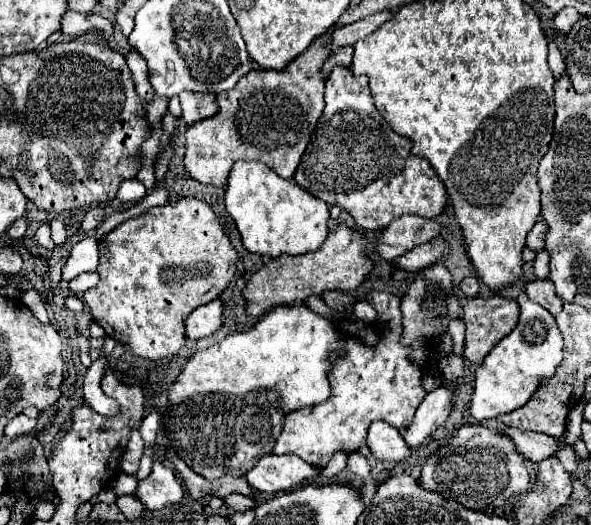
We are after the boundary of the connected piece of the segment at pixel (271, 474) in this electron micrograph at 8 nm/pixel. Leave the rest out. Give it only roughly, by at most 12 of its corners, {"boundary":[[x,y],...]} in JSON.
{"boundary":[[268,454],[246,474],[260,492],[288,492],[318,476],[298,456]]}

